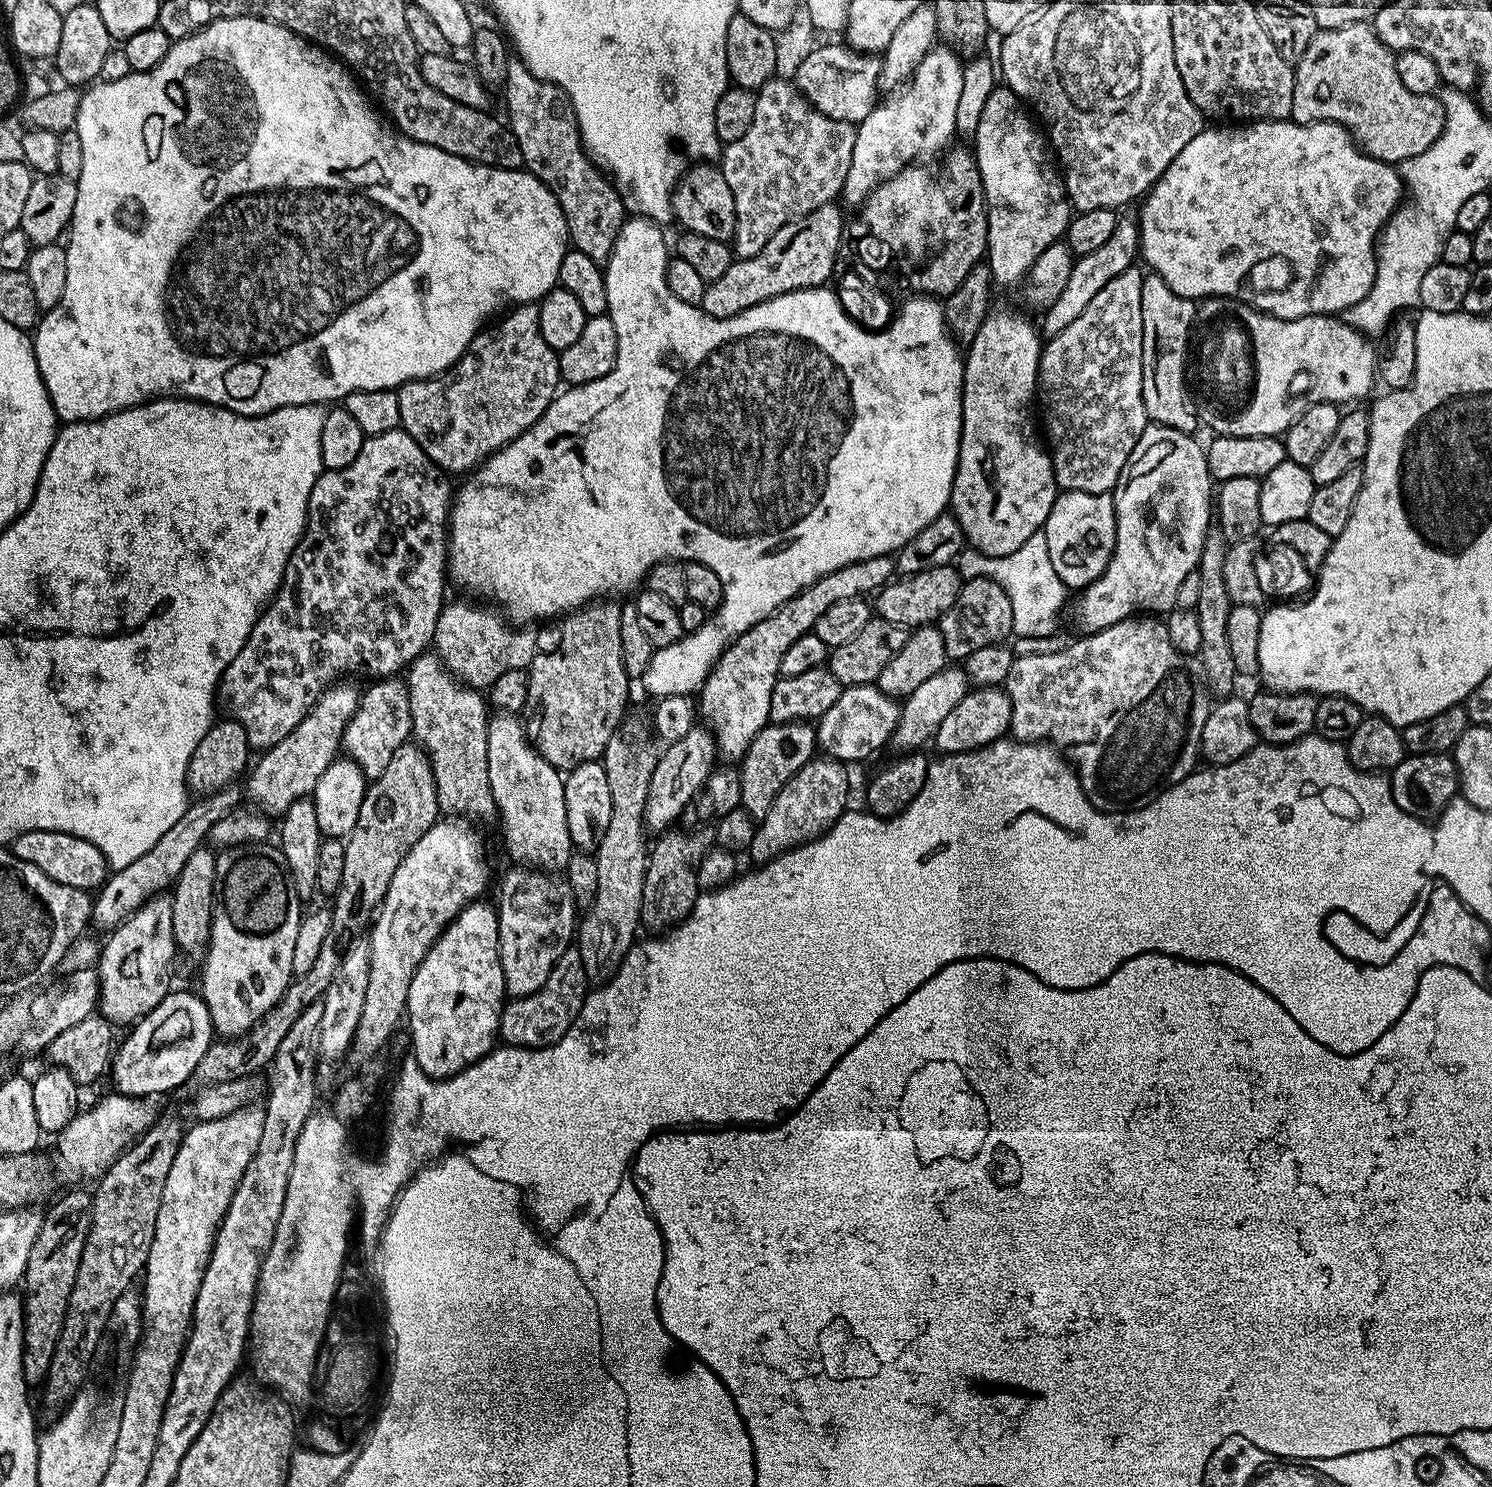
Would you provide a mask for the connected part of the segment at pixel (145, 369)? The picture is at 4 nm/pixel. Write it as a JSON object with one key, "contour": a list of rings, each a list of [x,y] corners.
{"contour":[[[227,16],[215,20],[213,24],[197,30],[193,36],[175,41],[166,58],[162,58],[160,65],[151,72],[132,72],[130,76],[117,81],[96,82],[81,95],[75,130],[78,138],[82,138],[82,174],[76,181],[74,214],[66,236],[66,290],[57,304],[41,315],[34,329],[34,355],[38,370],[42,374],[42,382],[56,411],[57,421],[76,424],[80,420],[101,420],[112,412],[120,412],[123,408],[136,408],[139,404],[147,404],[157,398],[200,400],[203,404],[213,404],[243,416],[261,416],[286,406],[340,402],[345,396],[358,390],[395,390],[408,380],[427,380],[428,377],[438,376],[451,368],[470,346],[472,339],[501,311],[500,307],[508,310],[513,306],[539,302],[544,299],[544,295],[557,287],[562,258],[570,250],[568,227],[562,214],[562,206],[558,206],[558,198],[550,194],[548,187],[539,178],[527,170],[474,164],[470,160],[446,154],[446,150],[438,150],[434,146],[412,140],[385,123],[374,104],[372,109],[371,103],[373,101],[366,95],[357,77],[337,57],[329,54],[319,44],[305,40],[297,32],[291,32],[286,26],[257,16]]]}

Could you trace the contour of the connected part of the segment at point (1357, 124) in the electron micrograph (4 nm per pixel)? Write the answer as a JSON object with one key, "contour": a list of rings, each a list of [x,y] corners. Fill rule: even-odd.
{"contour":[[[1371,23],[1344,24],[1341,28],[1320,28],[1314,34],[1314,38],[1310,38],[1306,54],[1302,54],[1302,58],[1294,64],[1296,77],[1291,119],[1297,124],[1340,124],[1367,156],[1393,166],[1422,154],[1422,150],[1430,150],[1430,146],[1438,142],[1446,126],[1444,107],[1439,95],[1410,94],[1410,90],[1402,86],[1402,78],[1398,78],[1396,58],[1397,53],[1391,52],[1377,38]]]}

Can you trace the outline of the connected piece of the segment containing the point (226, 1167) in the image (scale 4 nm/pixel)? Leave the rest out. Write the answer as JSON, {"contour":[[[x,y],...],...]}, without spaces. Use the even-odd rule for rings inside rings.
{"contour":[[[253,1102],[247,1108],[239,1108],[236,1112],[220,1118],[193,1123],[193,1128],[189,1127],[185,1131],[178,1158],[174,1158],[174,1166],[170,1166],[170,1174],[166,1174],[166,1190],[162,1190],[154,1242],[148,1251],[148,1263],[142,1273],[142,1284],[158,1284],[158,1268],[198,1268],[198,1283],[202,1282],[216,1232],[223,1222],[246,1166],[254,1158],[258,1142],[261,1141],[263,1118],[264,1108]]]}

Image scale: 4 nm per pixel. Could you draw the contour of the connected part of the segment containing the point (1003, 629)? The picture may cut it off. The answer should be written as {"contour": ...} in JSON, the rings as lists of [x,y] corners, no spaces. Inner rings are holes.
{"contour":[[[985,576],[964,580],[954,606],[950,606],[950,610],[946,610],[946,614],[940,617],[938,627],[942,642],[946,642],[949,661],[962,662],[974,654],[974,650],[1007,641],[1007,636],[1013,635],[1010,598],[1006,598],[1006,590],[1002,590],[998,582],[988,580]]]}

